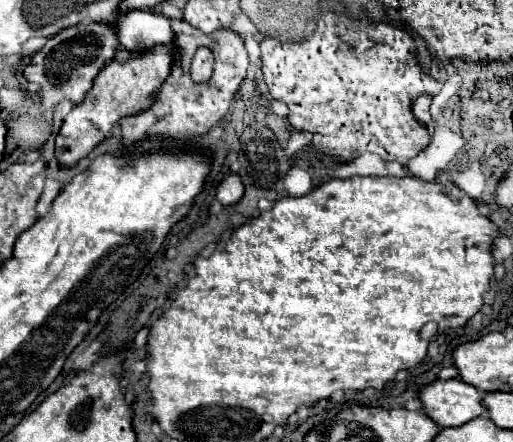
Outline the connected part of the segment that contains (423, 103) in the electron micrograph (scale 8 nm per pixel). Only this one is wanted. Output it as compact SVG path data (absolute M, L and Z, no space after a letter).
M421 96L421 98L417 98L417 102L415 102L415 106L413 106L413 112L415 112L417 120L419 120L421 124L425 124L425 126L431 122L429 106L431 106L431 98L429 98L429 96Z

